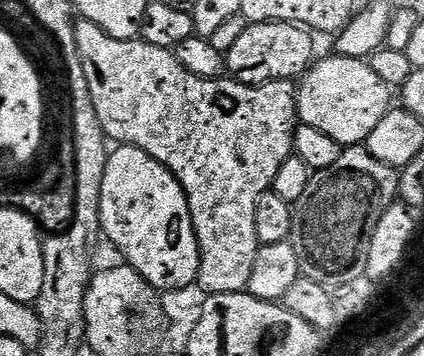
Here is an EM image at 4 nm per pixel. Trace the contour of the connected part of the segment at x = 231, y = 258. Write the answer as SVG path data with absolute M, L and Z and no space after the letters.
M84 19L78 20L76 27L77 46L83 63L83 71L87 75L87 87L91 91L91 103L95 103L95 115L99 115L99 123L103 127L106 138L117 145L134 145L143 151L147 151L147 155L151 155L159 163L163 163L163 167L167 167L167 171L171 171L171 175L175 175L177 182L185 188L191 219L195 227L195 235L201 248L201 266L199 267L197 284L201 285L209 295L214 293L240 293L248 290L251 267L255 267L255 255L259 248L255 235L255 206L259 203L262 195L272 190L275 175L279 175L279 167L283 167L287 158L294 156L293 136L299 124L297 85L293 81L268 81L266 85L243 85L236 79L225 81L226 79L196 77L191 75L191 71L183 68L177 62L176 56L168 49L155 47L140 39L131 41L115 39L111 35L107 35L107 31L103 31L95 23Z

